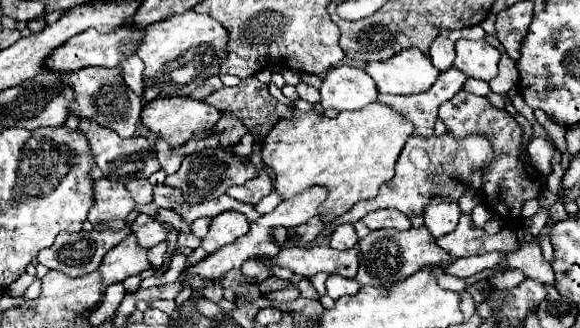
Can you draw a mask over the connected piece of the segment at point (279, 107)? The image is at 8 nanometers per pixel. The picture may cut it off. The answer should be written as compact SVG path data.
M256 77L244 79L238 87L222 87L220 91L212 93L206 99L206 103L214 105L218 111L232 111L248 127L248 131L254 135L254 149L258 149L256 143L258 143L260 135L266 135L278 119L284 119L284 117L292 115L292 109L288 105L280 103L276 97L272 97L270 91L268 91L268 85L260 83Z

